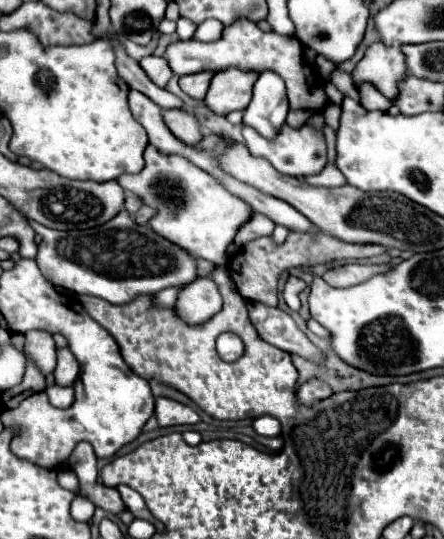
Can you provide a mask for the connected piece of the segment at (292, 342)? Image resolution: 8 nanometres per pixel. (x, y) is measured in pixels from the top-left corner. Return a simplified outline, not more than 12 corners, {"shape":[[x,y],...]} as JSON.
{"shape":[[247,302],[257,334],[307,360],[323,358],[289,314]]}

